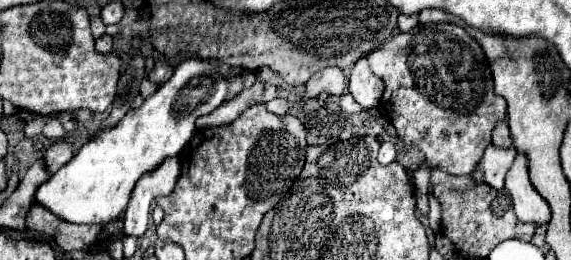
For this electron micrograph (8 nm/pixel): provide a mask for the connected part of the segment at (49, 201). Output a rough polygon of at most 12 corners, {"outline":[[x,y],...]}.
{"outline":[[215,63],[171,79],[37,189],[69,223],[125,213],[143,173],[179,155],[225,101]]}

